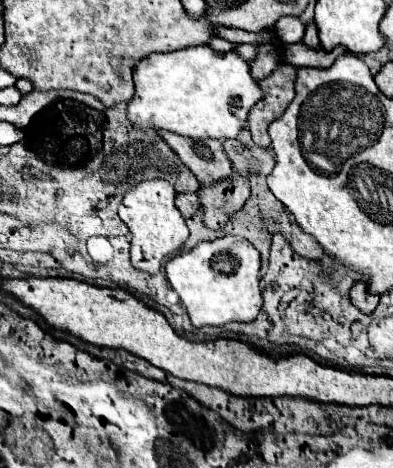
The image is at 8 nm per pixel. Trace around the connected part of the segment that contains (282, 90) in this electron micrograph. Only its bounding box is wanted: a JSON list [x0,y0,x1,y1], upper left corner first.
[249,63,295,149]

